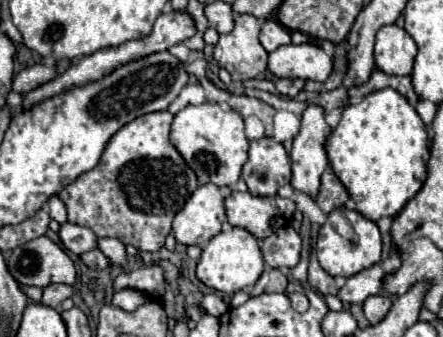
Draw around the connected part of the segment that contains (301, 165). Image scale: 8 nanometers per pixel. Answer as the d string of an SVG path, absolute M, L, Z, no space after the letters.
M309 104L301 116L301 130L293 138L291 162L293 162L293 188L307 196L315 196L319 190L319 176L327 168L325 140L331 128L325 122L325 110L319 104Z

